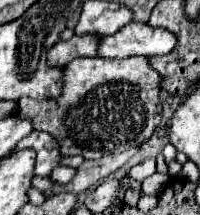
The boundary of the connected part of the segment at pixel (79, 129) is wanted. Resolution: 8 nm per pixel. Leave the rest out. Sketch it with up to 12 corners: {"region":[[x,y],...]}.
{"region":[[84,57],[60,97],[16,117],[60,155],[100,159],[150,139],[160,77],[144,57]]}

